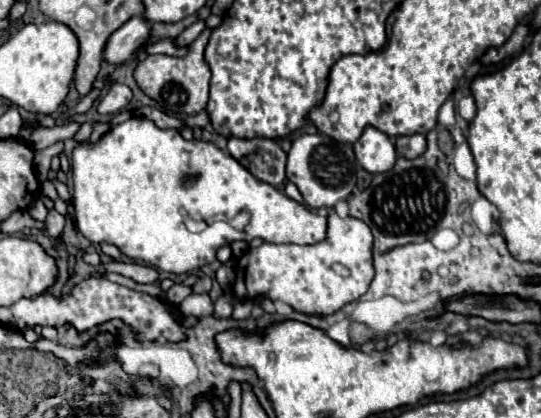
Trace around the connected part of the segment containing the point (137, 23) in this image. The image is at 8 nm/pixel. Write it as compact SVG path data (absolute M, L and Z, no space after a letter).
M134 16L110 34L104 46L104 60L110 64L126 62L136 50L142 48L142 40L148 36L148 24L142 16Z

